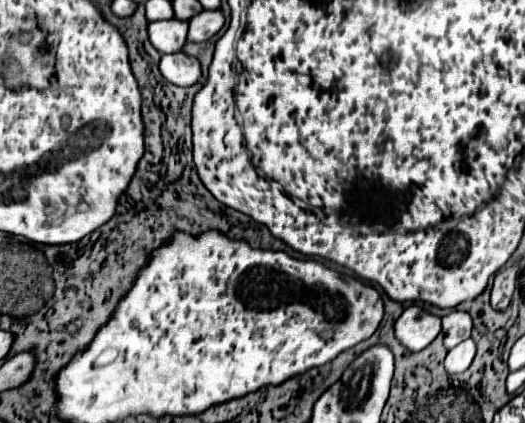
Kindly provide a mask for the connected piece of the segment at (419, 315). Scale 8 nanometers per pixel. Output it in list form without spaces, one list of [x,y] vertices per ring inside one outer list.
[[[410,305],[394,325],[396,339],[412,353],[428,347],[440,333],[440,317],[428,315],[418,305]]]

